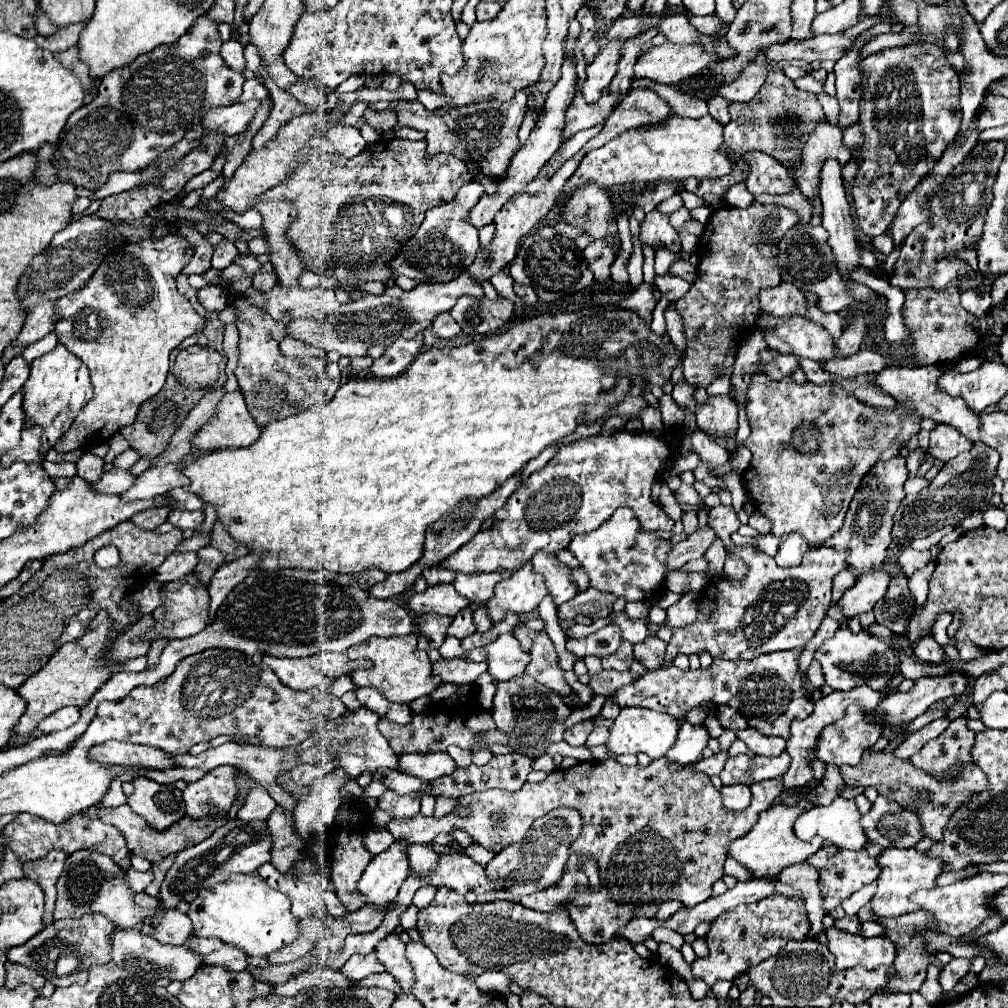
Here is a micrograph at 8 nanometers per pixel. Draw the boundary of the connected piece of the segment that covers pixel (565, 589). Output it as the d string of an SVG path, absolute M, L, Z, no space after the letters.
M537 552L531 558L531 564L533 564L535 572L545 576L547 590L555 598L557 606L567 602L567 600L571 600L577 594L577 588L575 588L575 584L569 578L569 568L565 564L561 564L555 554Z

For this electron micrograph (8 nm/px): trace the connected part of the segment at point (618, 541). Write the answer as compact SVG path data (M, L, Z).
M617 508L615 514L597 530L573 536L569 550L587 570L593 588L611 592L627 602L643 602L655 598L663 590L671 540L659 538L657 532L641 530L631 508Z

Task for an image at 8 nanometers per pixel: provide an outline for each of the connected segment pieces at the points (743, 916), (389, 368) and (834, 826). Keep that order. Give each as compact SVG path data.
M771 896L759 900L757 904L741 904L733 910L723 912L713 924L705 942L709 946L707 958L697 958L693 966L693 976L713 986L717 980L733 982L739 974L747 972L751 966L763 962L771 954L777 954L789 938L805 938L809 932L809 919L804 905L791 897Z
M417 334L411 340L401 338L393 342L391 346L385 348L381 358L373 360L373 364L369 366L369 374L383 380L397 378L415 360L415 356L421 352L421 346L423 346L423 334Z
M835 798L829 806L813 806L795 820L795 834L801 840L821 836L847 850L861 850L867 846L867 836L859 824L861 814L855 800Z

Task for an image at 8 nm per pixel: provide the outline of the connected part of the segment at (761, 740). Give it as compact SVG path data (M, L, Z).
M745 728L737 732L737 738L743 740L759 756L779 756L785 750L785 740L775 736L763 736L755 728Z

